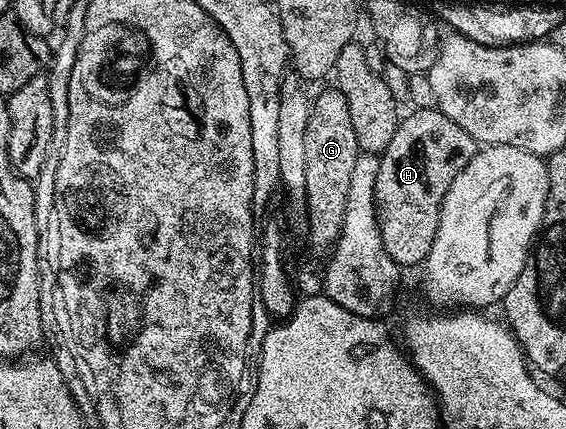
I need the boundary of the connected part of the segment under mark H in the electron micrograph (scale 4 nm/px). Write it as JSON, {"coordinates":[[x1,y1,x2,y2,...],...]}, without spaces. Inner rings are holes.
{"coordinates":[[422,107,410,110,410,115,400,120,395,129,395,137,391,137,391,145,380,152,377,164,379,173,375,177,375,201,377,202,377,221,381,225,383,249,397,263,398,268,413,267,424,264,427,253,431,253,431,241,435,241,435,233,441,216,443,197,447,189,451,189,451,181,475,157,479,144,467,133,467,129,459,129,451,117,433,107]]}

